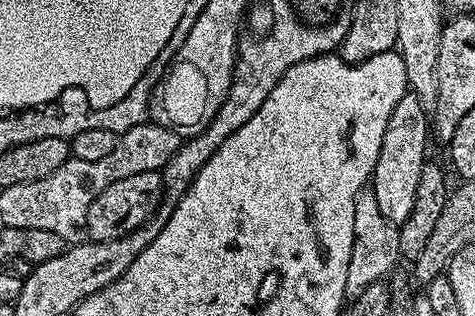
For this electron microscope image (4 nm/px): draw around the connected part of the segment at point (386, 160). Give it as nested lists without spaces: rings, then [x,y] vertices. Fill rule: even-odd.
[[[411,93],[400,96],[400,103],[394,105],[390,113],[390,121],[384,126],[384,144],[382,149],[376,152],[376,166],[374,168],[374,190],[378,209],[386,217],[386,221],[394,224],[401,224],[410,217],[410,209],[414,209],[414,193],[418,193],[418,177],[422,177],[422,165],[429,158],[428,139],[430,143],[430,111],[422,105],[422,101]]]

